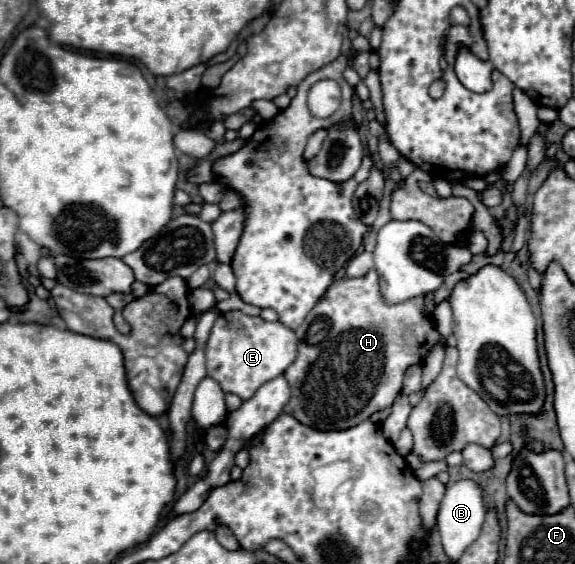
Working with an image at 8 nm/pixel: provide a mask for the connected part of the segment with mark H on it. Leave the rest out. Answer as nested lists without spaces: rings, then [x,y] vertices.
[[[369,271],[363,277],[335,279],[327,295],[317,303],[317,307],[313,307],[313,311],[309,311],[307,319],[295,331],[295,335],[299,341],[299,355],[287,367],[285,379],[289,381],[293,401],[297,403],[287,403],[283,413],[293,415],[299,423],[317,431],[343,431],[359,425],[373,413],[391,407],[395,397],[401,393],[403,373],[407,367],[413,363],[423,363],[427,353],[441,339],[435,323],[423,311],[423,297],[389,307],[381,299],[375,271]]]

